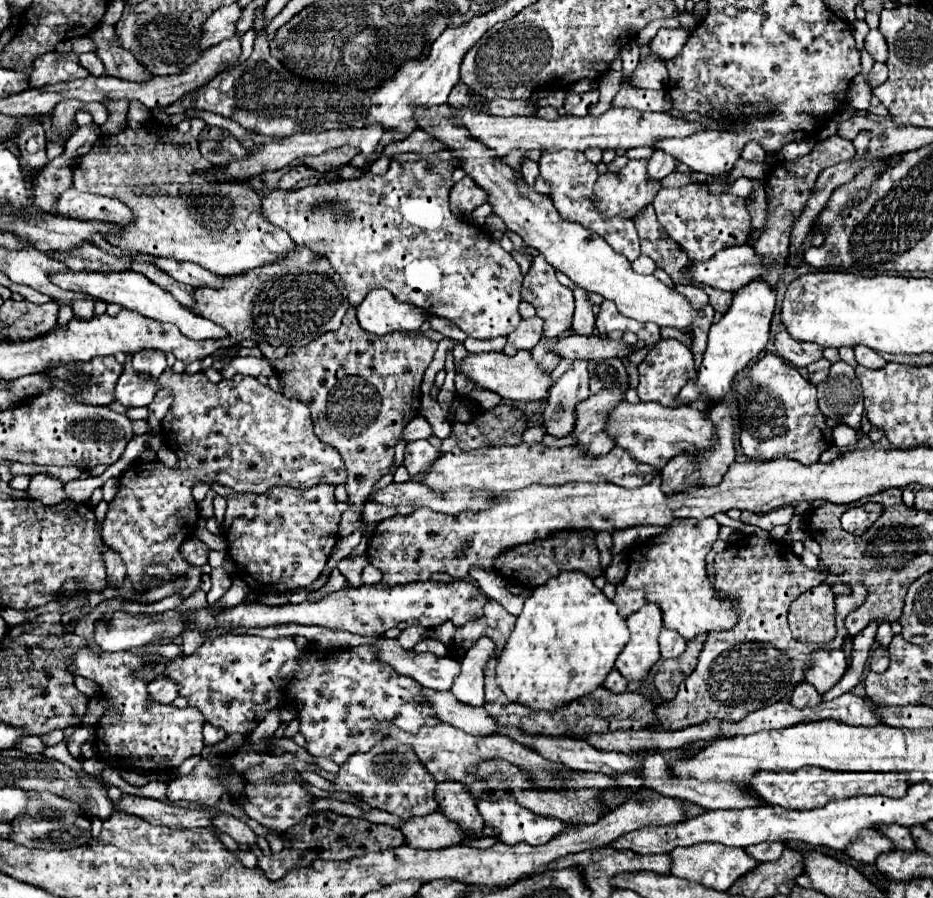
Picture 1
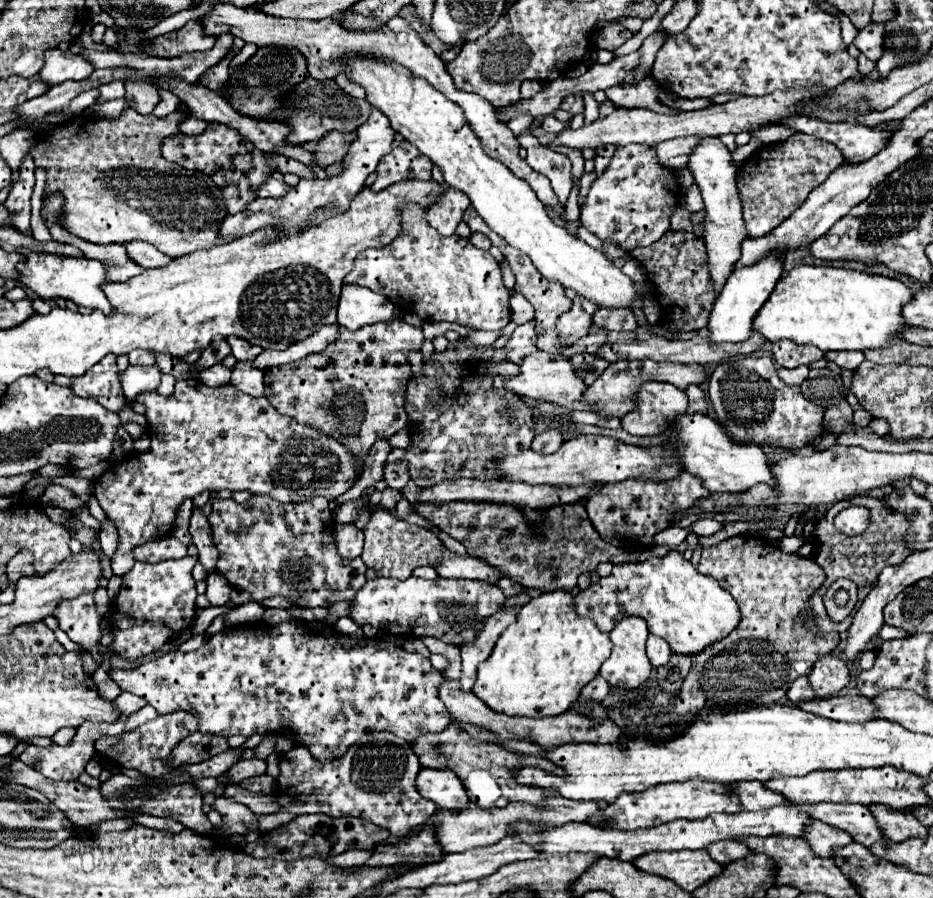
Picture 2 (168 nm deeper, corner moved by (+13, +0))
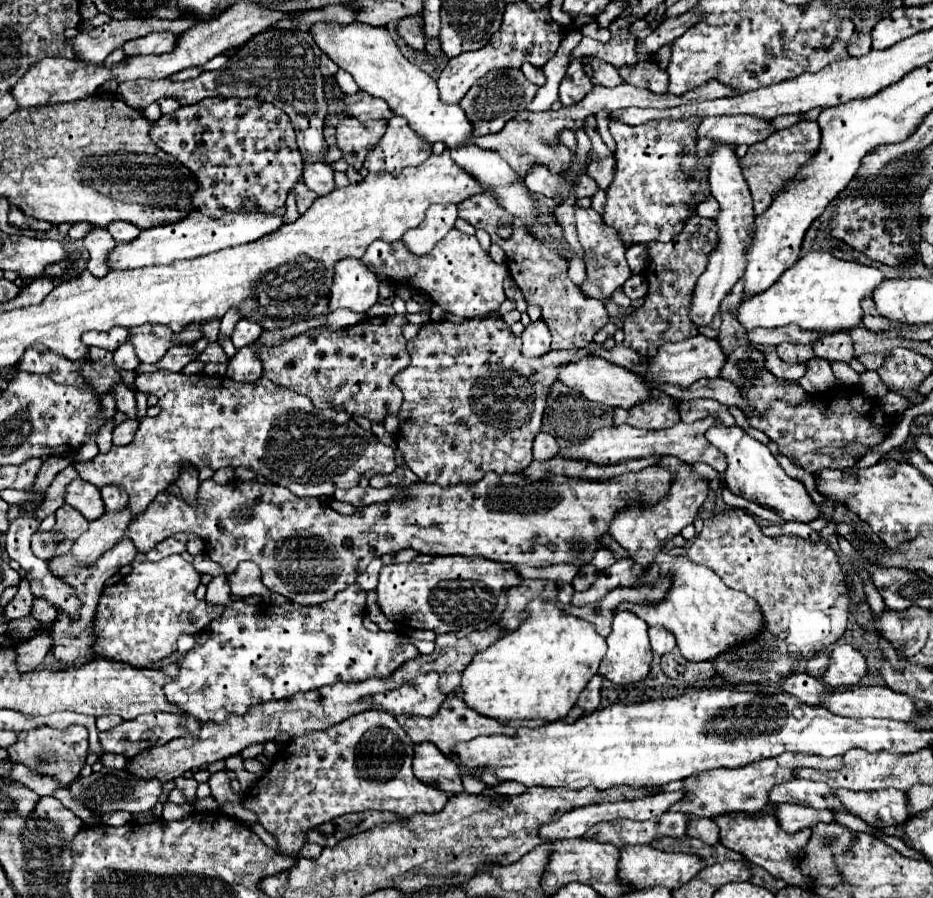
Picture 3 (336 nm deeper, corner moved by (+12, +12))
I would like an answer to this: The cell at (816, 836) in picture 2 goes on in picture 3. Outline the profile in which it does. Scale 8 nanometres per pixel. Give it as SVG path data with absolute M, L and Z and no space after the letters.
M775 804L775 818L785 832L797 832L801 828L811 828L819 822L835 822L829 810L815 810L801 804Z

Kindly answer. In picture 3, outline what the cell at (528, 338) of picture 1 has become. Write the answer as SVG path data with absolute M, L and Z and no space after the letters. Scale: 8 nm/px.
M543 320L533 322L525 328L523 336L523 356L543 356L551 350L551 334L549 328L543 324Z

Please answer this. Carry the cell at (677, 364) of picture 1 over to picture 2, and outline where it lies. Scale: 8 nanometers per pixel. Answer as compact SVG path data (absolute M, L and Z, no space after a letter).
M648 380L634 396L634 412L622 418L622 428L634 436L656 436L668 416L686 412L688 396L674 384Z

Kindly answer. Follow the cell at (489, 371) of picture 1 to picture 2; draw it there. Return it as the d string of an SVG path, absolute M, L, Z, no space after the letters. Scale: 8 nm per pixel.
M534 352L530 356L524 358L524 362L520 364L520 374L512 376L512 378L504 378L504 376L494 376L492 378L492 386L494 388L504 388L510 390L522 398L532 398L532 400L542 400L542 402L552 402L570 410L584 410L584 404L580 404L580 392L584 392L584 382L576 376L576 372L572 372L572 364L570 360L564 360L558 352L550 354L550 352Z

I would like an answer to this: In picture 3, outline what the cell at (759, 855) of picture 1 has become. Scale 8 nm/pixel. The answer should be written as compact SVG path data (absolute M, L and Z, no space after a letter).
M689 814L687 832L693 838L705 840L707 844L717 844L719 842L719 828L711 818L697 818L697 816Z

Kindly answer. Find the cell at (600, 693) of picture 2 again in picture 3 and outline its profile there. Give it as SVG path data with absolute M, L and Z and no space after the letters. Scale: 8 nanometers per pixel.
M597 674L587 686L585 690L581 692L579 700L577 700L577 708L581 710L587 710L587 712L593 712L599 708L599 702L601 702L601 676Z

